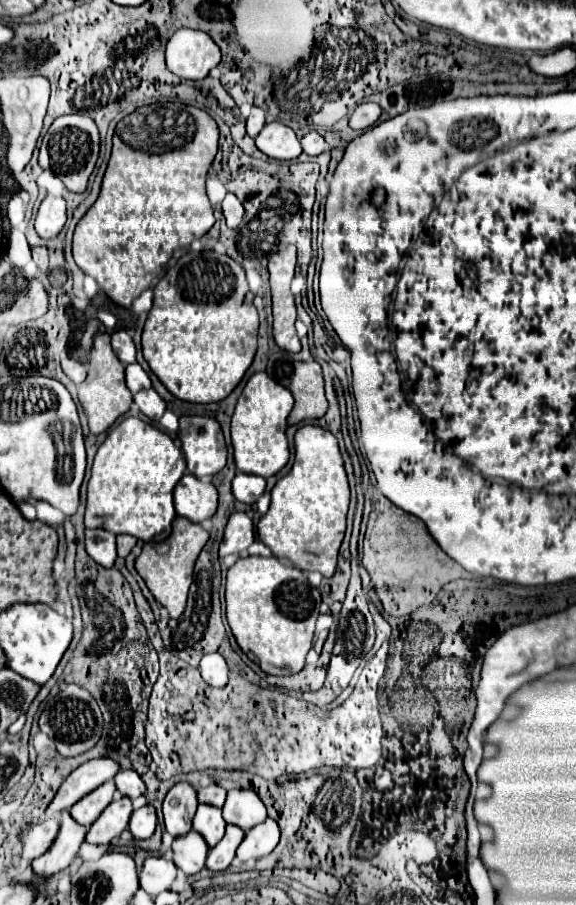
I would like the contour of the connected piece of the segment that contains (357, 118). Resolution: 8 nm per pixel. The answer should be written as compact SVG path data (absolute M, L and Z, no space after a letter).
M361 103L355 109L355 113L351 115L349 125L351 125L351 129L365 131L365 129L369 129L369 127L373 127L377 123L379 115L381 115L381 107L377 103Z

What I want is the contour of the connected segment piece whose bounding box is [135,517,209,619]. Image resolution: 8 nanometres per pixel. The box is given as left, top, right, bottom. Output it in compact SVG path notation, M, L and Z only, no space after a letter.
M175 517L173 533L167 539L167 553L159 553L153 543L145 543L141 555L135 561L137 573L143 577L149 591L153 593L153 597L169 611L169 615L173 619L181 617L181 613L185 611L187 593L193 583L193 565L195 565L201 549L205 547L207 539L209 539L209 533L199 523L193 523L185 517Z

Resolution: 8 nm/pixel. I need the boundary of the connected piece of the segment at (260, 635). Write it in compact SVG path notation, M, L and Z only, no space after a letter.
M255 555L241 557L227 571L225 599L227 599L227 621L231 625L231 631L239 643L239 647L265 673L293 675L305 667L307 651L313 645L313 633L315 633L315 621L319 615L321 593L309 585L309 581L301 569L297 569L289 563L281 563L277 557L255 557Z

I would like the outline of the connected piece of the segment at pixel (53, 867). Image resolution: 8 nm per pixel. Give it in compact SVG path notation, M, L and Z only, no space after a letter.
M63 811L59 835L55 843L49 847L49 851L33 861L31 865L33 873L41 879L51 879L55 873L67 869L71 861L77 857L77 851L85 839L85 833L87 833L85 827L73 821L69 811Z

